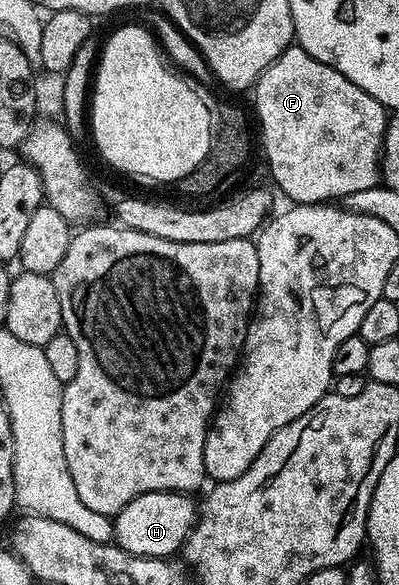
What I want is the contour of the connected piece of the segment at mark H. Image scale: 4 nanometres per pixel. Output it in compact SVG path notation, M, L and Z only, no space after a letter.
M145 493L132 499L132 503L125 505L113 518L113 544L137 557L173 558L186 544L186 536L194 527L196 520L196 501L193 501L194 499L193 496L184 493Z

